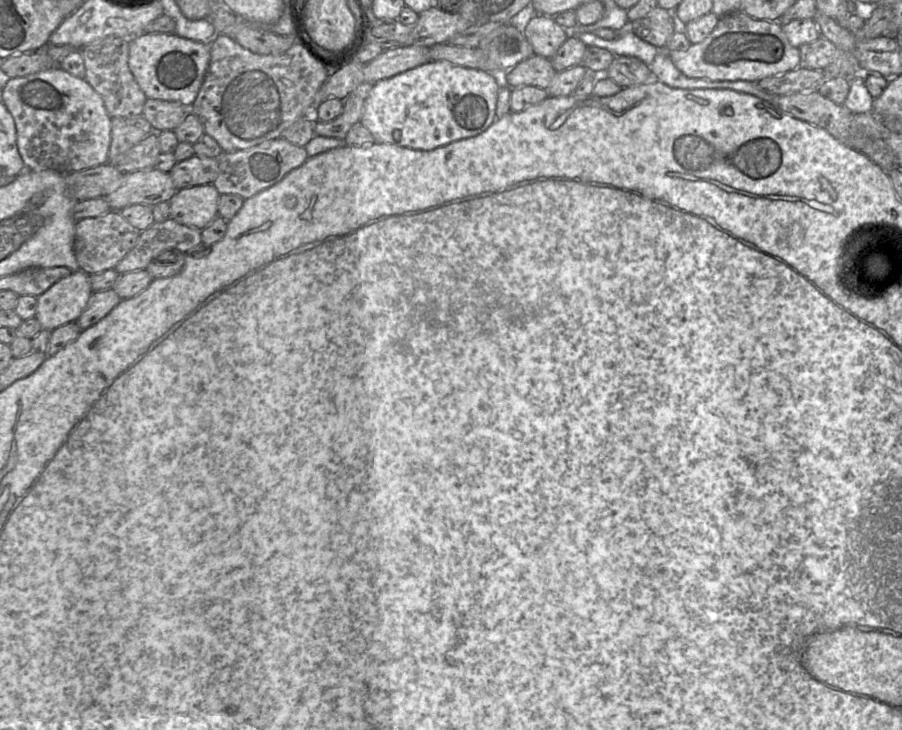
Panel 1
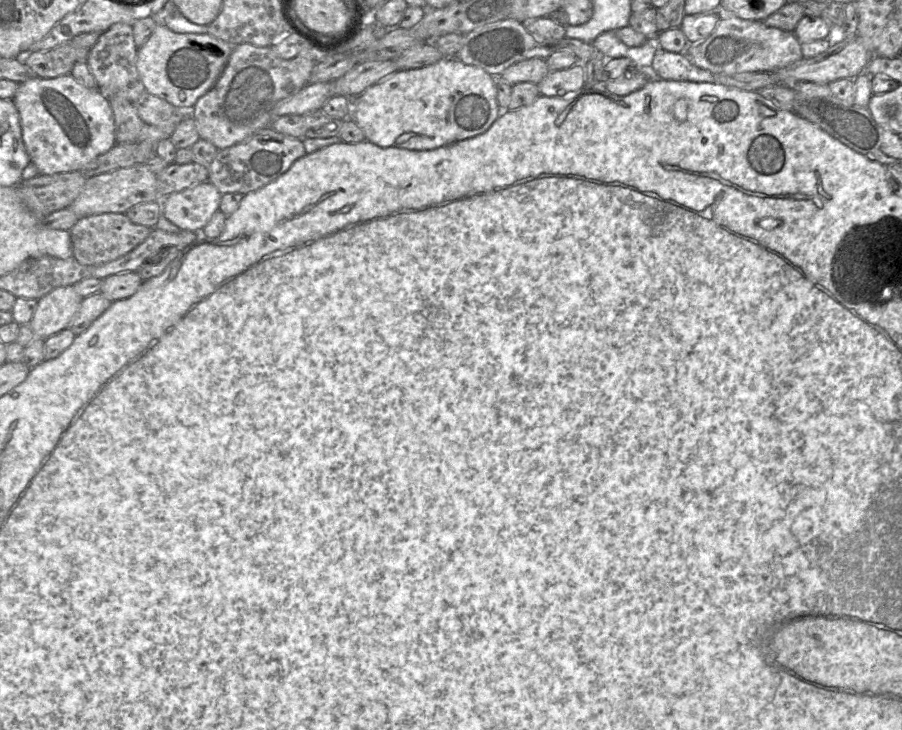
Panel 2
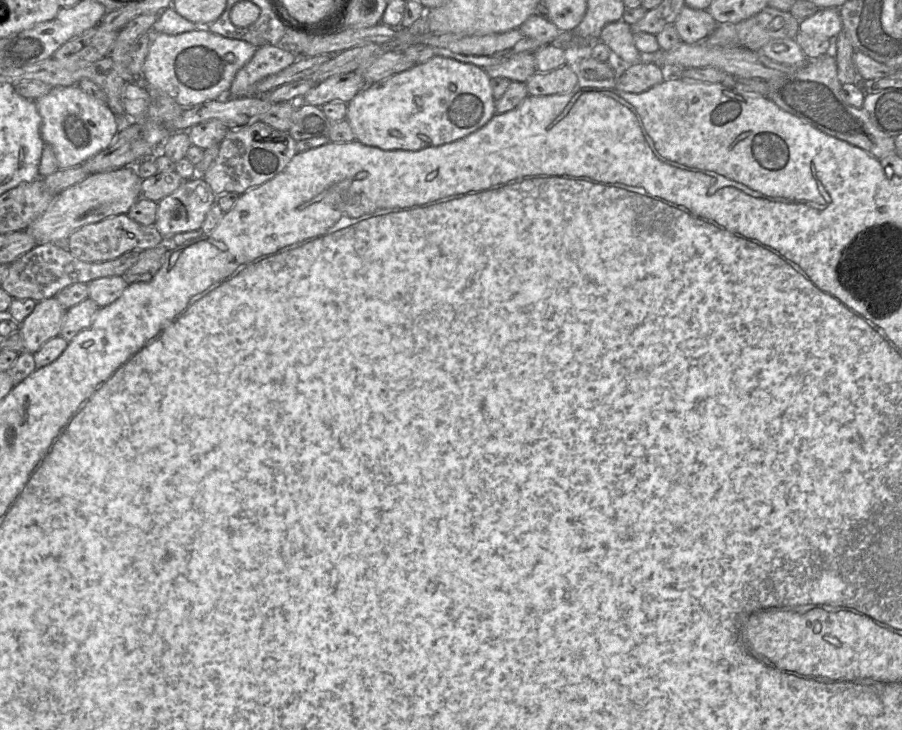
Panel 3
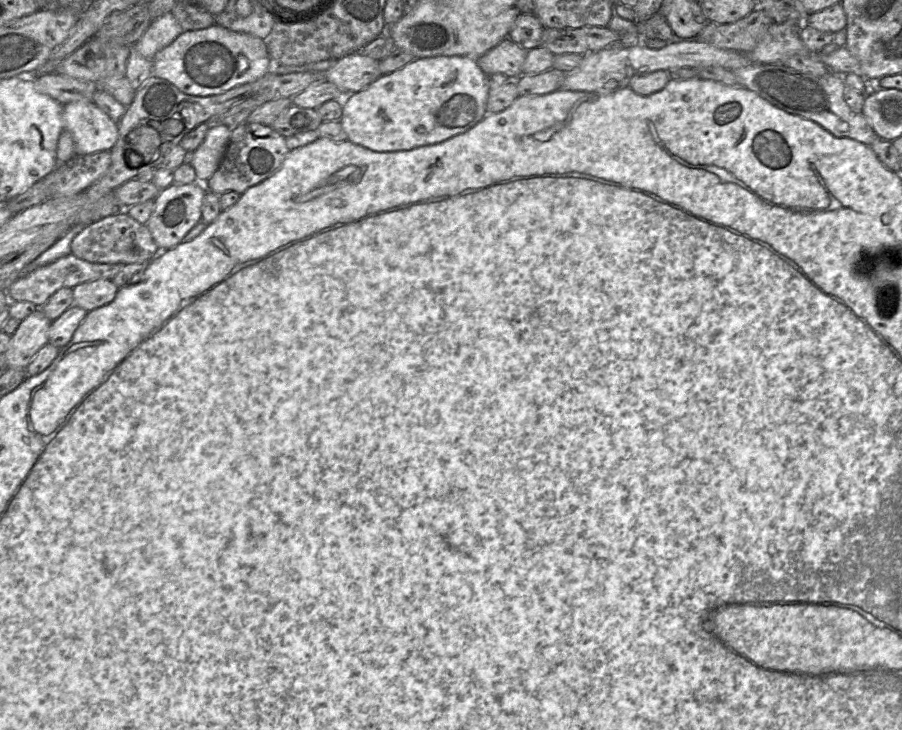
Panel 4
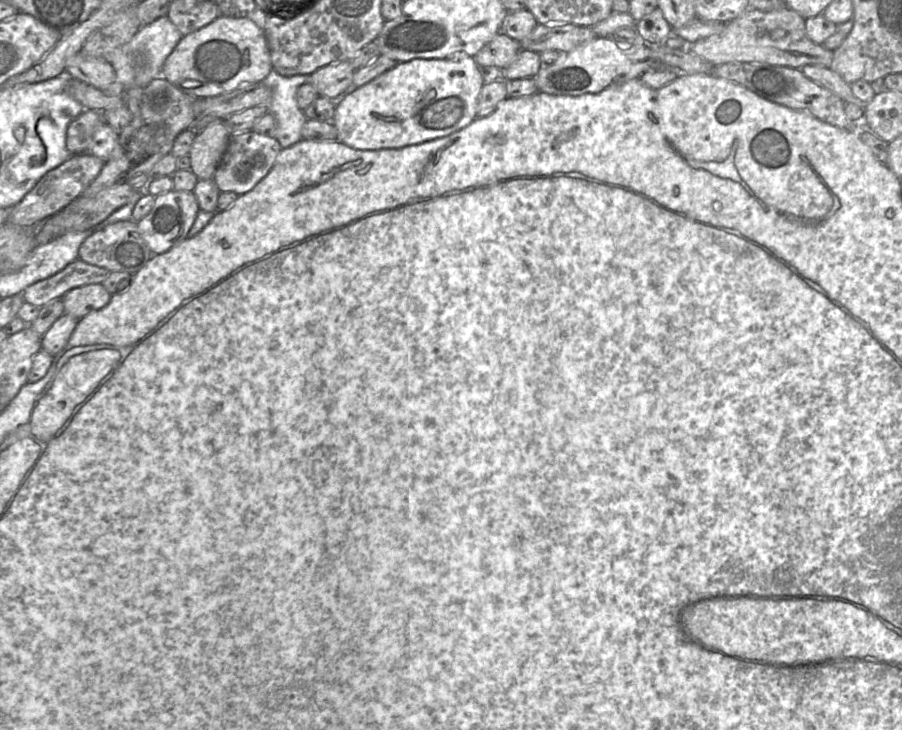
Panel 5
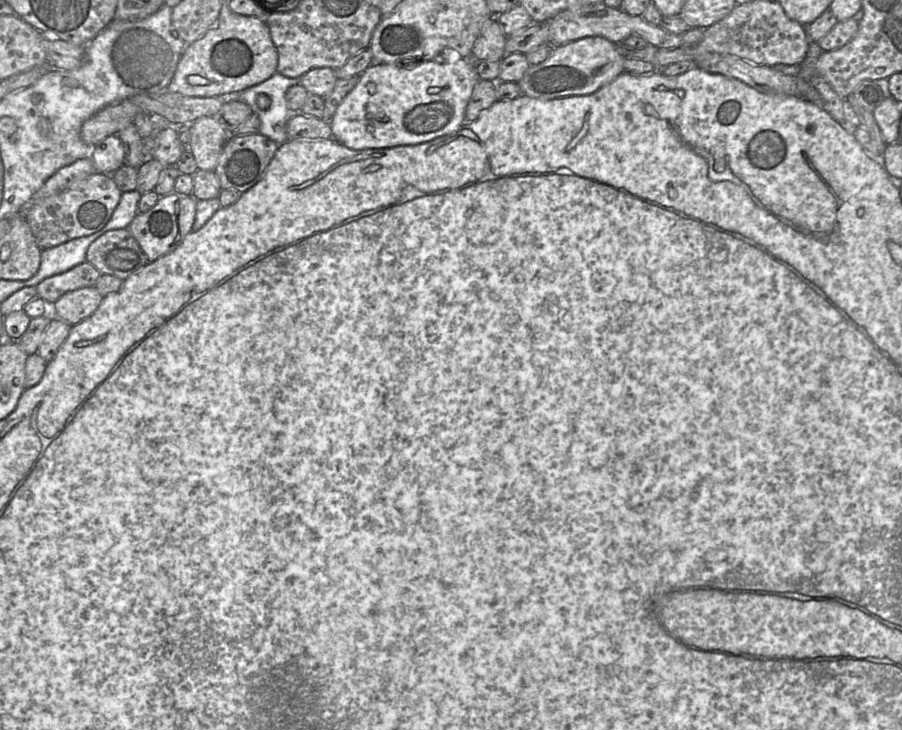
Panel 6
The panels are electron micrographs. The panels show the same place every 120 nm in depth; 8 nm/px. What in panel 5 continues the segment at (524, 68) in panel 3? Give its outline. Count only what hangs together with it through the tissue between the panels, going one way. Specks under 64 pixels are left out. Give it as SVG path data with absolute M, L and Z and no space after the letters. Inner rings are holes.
M499 32L473 58L479 67L505 69L514 62L520 50L519 42Z

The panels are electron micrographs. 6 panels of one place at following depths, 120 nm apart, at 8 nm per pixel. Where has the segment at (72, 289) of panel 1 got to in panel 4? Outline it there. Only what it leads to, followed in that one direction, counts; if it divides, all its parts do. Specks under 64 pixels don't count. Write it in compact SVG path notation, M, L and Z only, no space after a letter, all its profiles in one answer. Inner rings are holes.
M40 308L20 322L14 334L11 335L10 347L4 353L8 368L26 369L38 351L49 343L48 332L51 322Z

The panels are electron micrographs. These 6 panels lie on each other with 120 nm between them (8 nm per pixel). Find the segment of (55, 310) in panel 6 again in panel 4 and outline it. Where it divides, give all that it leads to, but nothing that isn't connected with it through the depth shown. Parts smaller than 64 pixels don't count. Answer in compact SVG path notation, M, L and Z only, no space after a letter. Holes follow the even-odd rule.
M109 279L84 282L73 288L73 305L92 311L112 302L118 289Z

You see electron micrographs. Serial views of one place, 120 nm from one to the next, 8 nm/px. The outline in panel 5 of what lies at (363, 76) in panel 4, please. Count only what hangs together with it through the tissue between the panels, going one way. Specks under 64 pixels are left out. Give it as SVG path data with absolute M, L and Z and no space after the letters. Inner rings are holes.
M351 61L331 63L310 75L310 82L319 96L333 101L340 99L352 84L355 68Z

